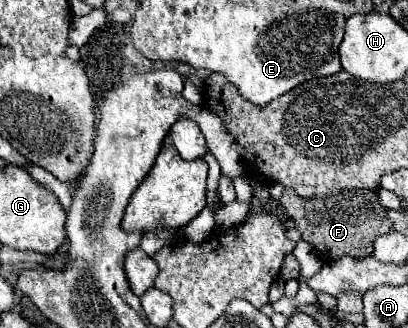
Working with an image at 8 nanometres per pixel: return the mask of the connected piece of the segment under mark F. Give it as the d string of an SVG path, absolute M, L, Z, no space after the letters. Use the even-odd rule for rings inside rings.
M284 190L280 204L302 232L302 238L314 246L316 256L326 264L344 256L372 256L374 238L392 230L390 218L386 218L388 208L380 204L376 190L340 190L330 198L298 198L294 190Z

